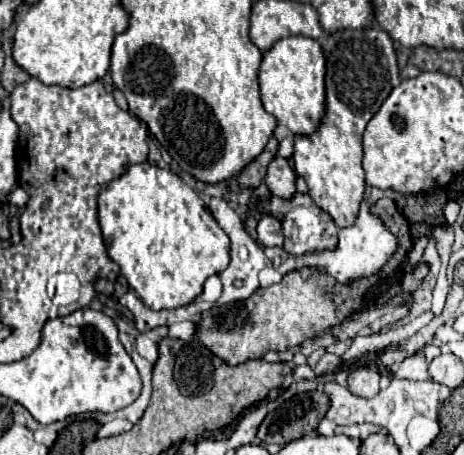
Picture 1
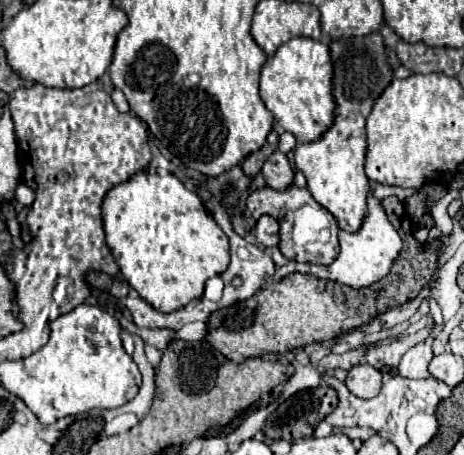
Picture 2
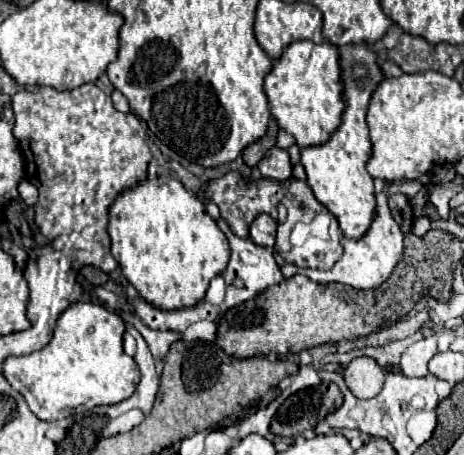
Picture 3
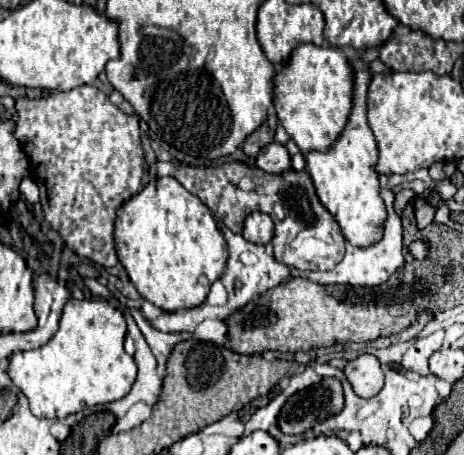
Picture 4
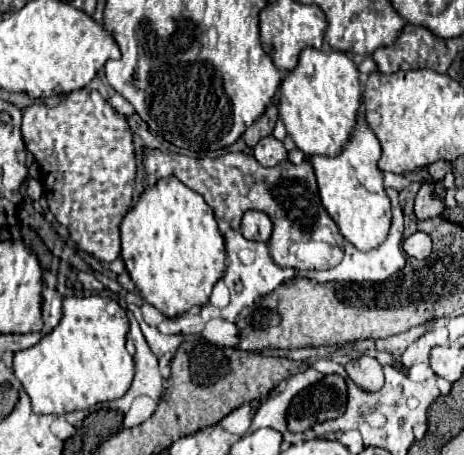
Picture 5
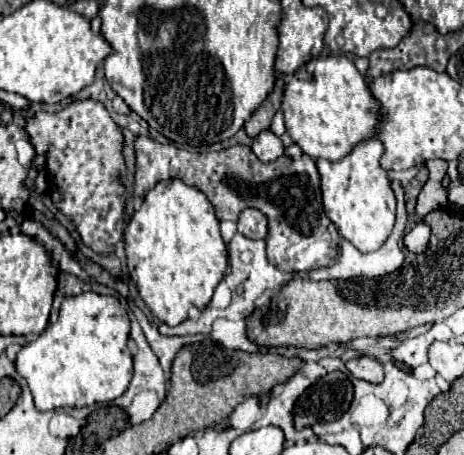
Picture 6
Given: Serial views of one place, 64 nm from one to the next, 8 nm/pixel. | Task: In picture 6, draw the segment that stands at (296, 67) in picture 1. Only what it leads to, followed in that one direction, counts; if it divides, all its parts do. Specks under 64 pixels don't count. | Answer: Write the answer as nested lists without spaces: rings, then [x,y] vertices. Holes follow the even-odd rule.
[[[318,56],[296,70],[284,88],[282,112],[286,132],[312,158],[338,162],[358,142],[378,136],[378,126],[384,122],[382,106],[372,96],[364,76],[346,56]]]

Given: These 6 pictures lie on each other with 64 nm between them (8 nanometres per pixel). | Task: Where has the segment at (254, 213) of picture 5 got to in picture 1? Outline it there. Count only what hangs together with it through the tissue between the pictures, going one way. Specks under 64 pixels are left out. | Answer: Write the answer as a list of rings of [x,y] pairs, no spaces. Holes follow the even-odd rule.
[[[262,216],[258,222],[258,240],[264,246],[282,246],[284,236],[282,236],[282,226],[280,220],[276,220],[274,216]]]

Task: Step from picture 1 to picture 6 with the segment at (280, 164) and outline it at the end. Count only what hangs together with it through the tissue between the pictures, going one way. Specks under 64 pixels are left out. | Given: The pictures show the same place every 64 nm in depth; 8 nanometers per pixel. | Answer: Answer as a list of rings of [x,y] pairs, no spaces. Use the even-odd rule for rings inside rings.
[[[264,130],[252,140],[252,152],[262,162],[274,162],[278,156],[284,154],[284,146],[276,134],[272,134],[270,130]]]

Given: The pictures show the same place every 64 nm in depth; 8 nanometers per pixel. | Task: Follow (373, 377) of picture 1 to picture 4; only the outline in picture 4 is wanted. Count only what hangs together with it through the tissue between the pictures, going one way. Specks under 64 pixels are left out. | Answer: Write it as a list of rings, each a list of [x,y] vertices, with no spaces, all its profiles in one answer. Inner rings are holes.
[[[362,354],[356,360],[350,360],[344,368],[344,374],[350,380],[354,392],[362,398],[376,396],[384,386],[384,372],[372,354]]]

